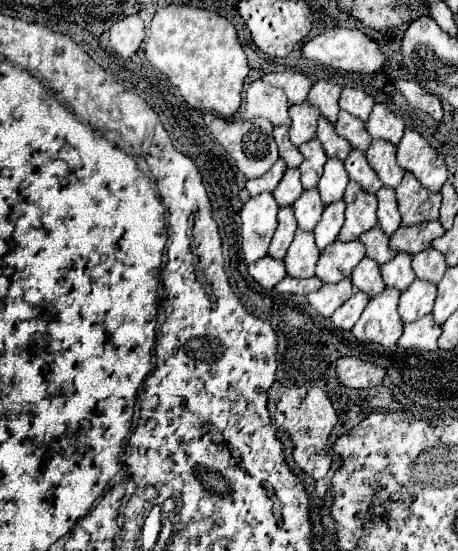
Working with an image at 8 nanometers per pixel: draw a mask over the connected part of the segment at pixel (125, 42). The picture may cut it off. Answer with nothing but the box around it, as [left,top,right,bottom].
[110,16,144,58]

